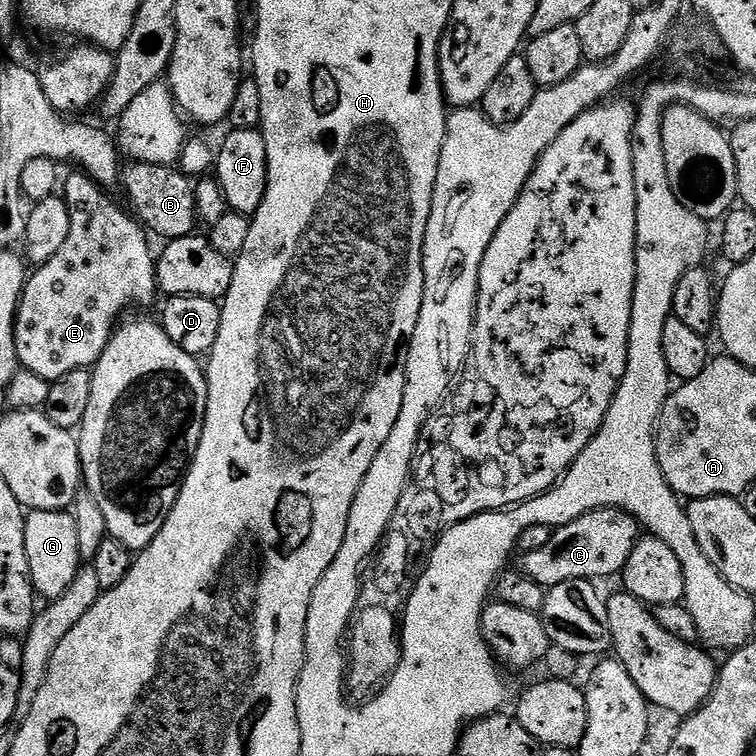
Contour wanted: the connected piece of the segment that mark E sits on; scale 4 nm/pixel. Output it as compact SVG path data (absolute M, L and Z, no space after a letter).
M73 172L76 173L69 180L67 177L62 184L62 195L70 210L70 234L62 245L62 250L58 250L58 254L54 254L50 262L39 265L27 277L14 326L14 346L17 347L20 368L25 372L38 374L49 382L62 379L70 371L91 369L121 323L120 315L127 308L148 308L158 297L156 260L148 245L149 233L139 220L127 211L124 213L108 197L111 195L89 178L87 172Z

